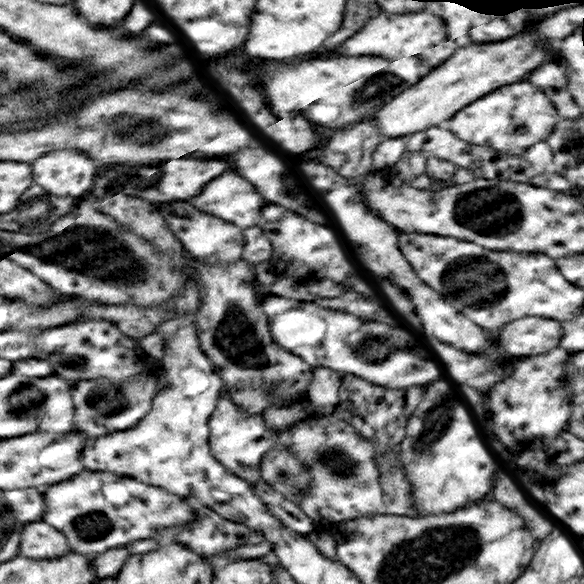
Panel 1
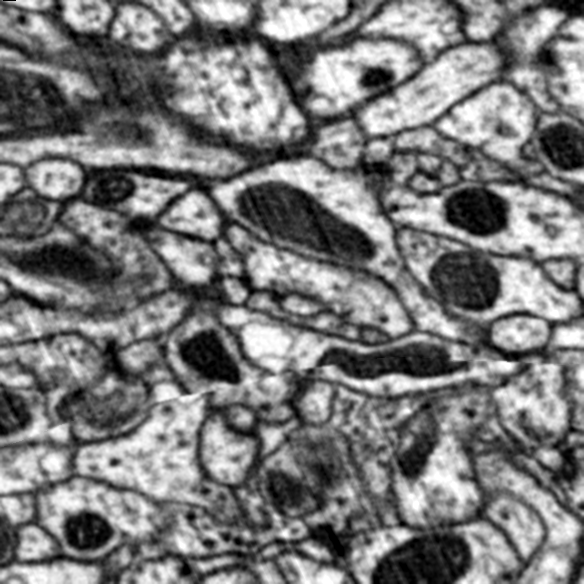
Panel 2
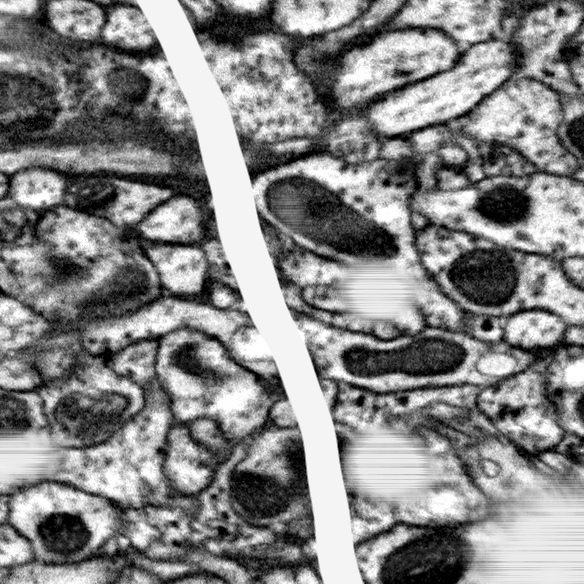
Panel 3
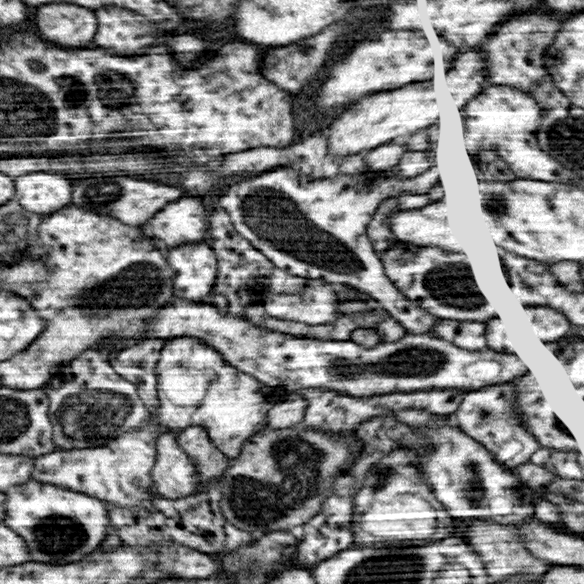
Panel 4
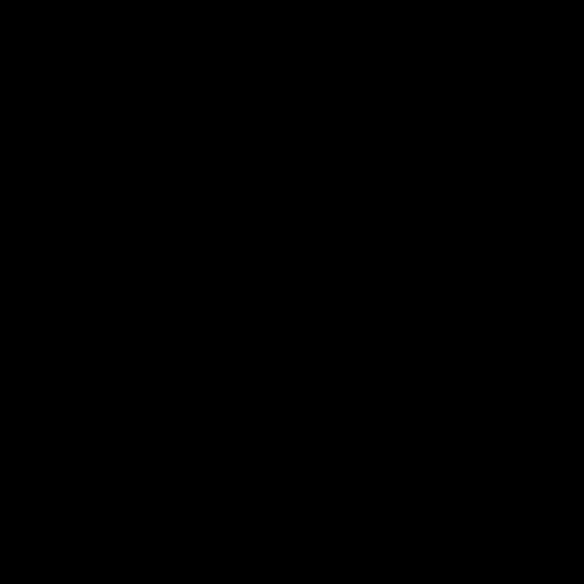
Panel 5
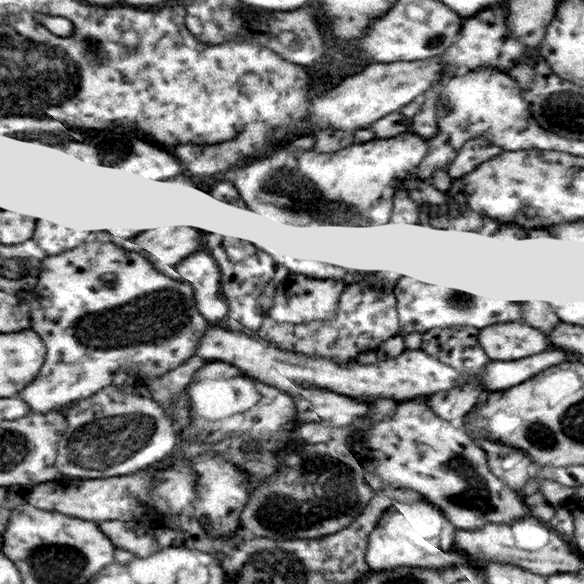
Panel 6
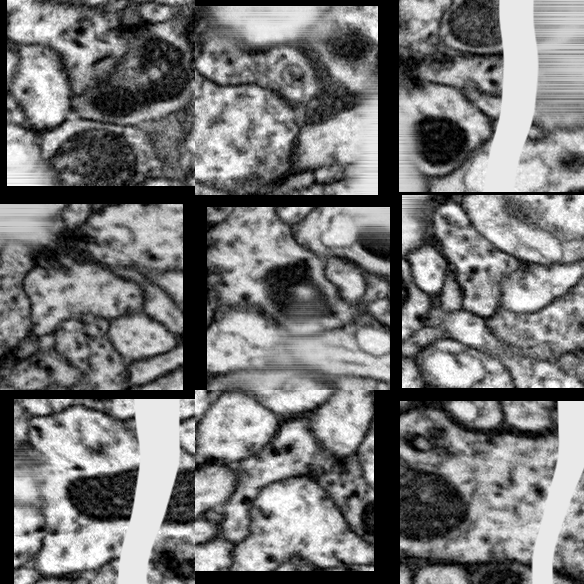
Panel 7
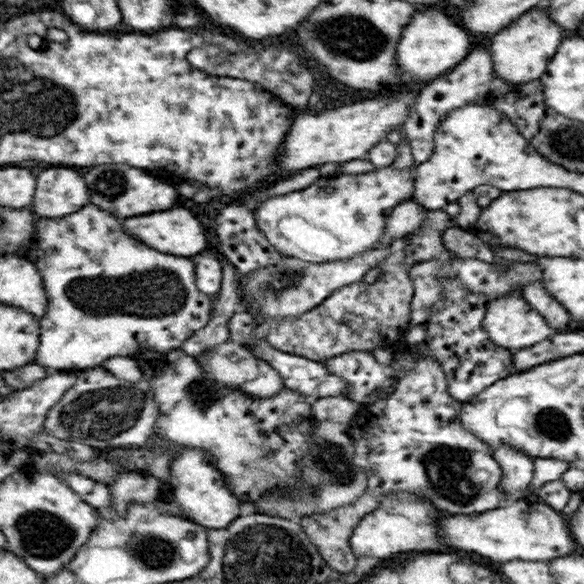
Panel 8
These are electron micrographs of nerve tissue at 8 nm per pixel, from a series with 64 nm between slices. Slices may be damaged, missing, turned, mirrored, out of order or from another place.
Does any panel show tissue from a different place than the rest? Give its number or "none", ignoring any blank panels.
none

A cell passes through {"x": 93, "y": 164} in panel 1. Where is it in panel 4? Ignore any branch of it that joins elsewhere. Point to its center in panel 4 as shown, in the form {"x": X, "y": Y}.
{"x": 38, "y": 193}

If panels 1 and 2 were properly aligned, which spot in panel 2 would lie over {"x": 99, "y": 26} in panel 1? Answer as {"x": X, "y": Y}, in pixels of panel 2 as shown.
{"x": 83, "y": 35}

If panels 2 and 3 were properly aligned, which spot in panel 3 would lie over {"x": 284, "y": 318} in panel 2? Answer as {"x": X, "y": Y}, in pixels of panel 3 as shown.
{"x": 308, "y": 312}

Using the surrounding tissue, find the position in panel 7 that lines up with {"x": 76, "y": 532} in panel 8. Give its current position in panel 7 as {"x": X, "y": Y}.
{"x": 464, "y": 138}

